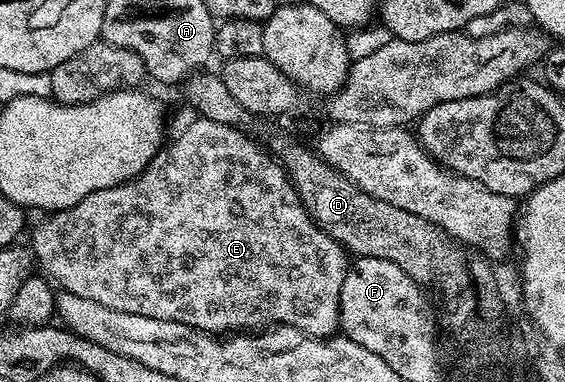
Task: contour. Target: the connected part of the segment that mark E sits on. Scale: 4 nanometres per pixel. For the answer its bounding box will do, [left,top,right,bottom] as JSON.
[32,117,348,339]

